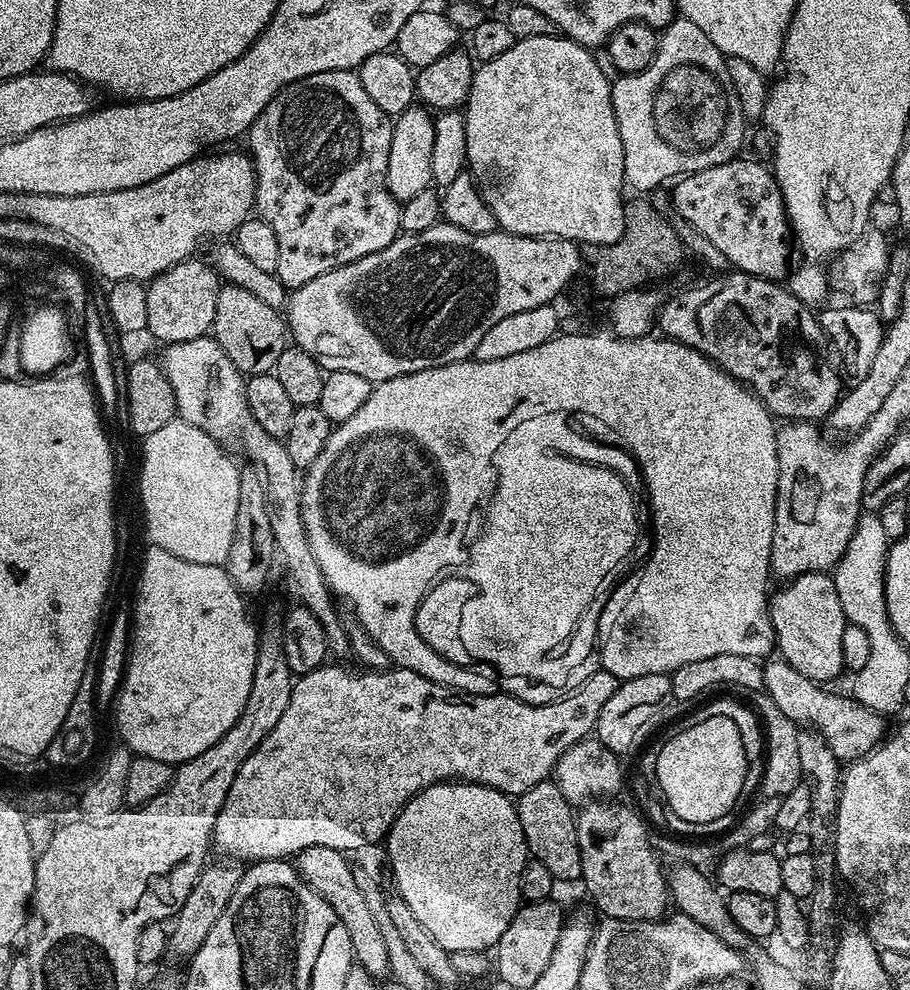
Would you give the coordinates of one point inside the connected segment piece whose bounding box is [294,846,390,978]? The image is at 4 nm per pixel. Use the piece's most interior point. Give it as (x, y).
(328, 872)

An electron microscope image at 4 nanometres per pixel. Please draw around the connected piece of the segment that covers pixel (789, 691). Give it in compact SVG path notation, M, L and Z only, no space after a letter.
M772 658L763 665L763 691L772 699L774 706L786 714L798 726L814 730L830 746L830 750L841 762L860 760L871 752L886 735L881 713L871 712L851 695L835 696L823 692L817 681L798 674L783 658Z

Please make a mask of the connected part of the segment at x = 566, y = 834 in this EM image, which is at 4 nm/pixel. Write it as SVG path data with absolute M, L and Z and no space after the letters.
M549 778L530 786L530 790L518 797L515 805L531 859L542 862L555 879L580 879L582 854L578 850L577 813L555 779Z

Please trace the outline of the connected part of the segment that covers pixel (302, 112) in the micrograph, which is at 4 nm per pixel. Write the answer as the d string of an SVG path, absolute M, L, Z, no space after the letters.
M326 70L322 74L310 74L293 84L287 84L280 89L280 93L268 103L258 114L258 118L248 127L246 141L248 140L247 151L252 157L252 165L256 167L256 207L259 219L265 220L274 230L278 237L278 266L275 275L288 290L300 288L306 282L318 278L318 274L326 274L326 270L334 270L343 264L354 262L366 254L374 254L390 242L394 242L397 236L401 235L400 227L400 205L401 201L396 200L390 194L386 182L386 166L390 158L390 146L392 145L393 121L378 105L366 94L359 75L352 70Z

